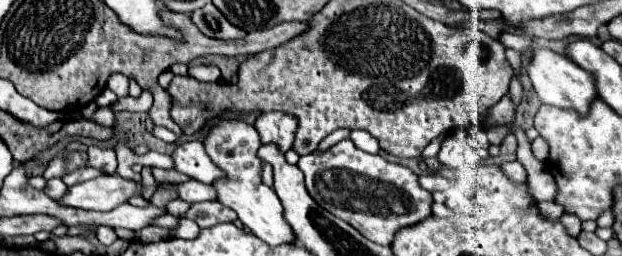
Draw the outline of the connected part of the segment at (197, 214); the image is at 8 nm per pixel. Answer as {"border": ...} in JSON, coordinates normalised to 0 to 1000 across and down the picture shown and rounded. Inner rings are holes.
{"border":[[[317,789],[307,797],[307,813],[294,836],[294,852],[317,867],[323,891],[339,891],[352,867],[378,867],[381,836],[371,828],[371,813],[359,805],[355,789]]]}

